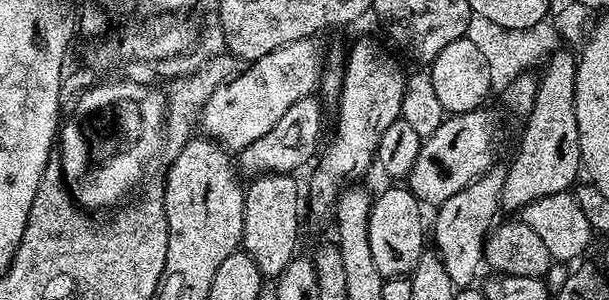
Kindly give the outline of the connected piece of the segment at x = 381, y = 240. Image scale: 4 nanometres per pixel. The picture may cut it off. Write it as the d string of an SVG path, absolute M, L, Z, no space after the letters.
M393 184L390 190L372 199L369 207L369 227L367 240L371 246L371 260L375 260L375 268L381 273L382 279L399 278L412 274L420 254L427 246L427 230L421 227L421 210L418 200L409 189L401 184Z

